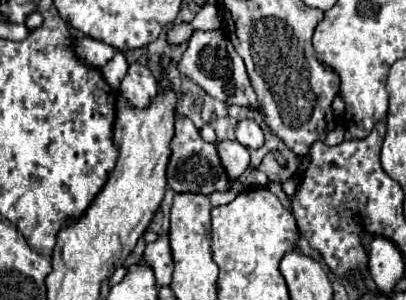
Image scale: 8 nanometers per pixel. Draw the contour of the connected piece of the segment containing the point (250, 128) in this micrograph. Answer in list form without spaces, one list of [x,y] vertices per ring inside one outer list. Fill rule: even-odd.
[[[254,119],[238,121],[236,127],[234,127],[234,135],[236,135],[236,141],[242,143],[244,147],[248,147],[248,149],[258,149],[264,143],[262,129]]]

